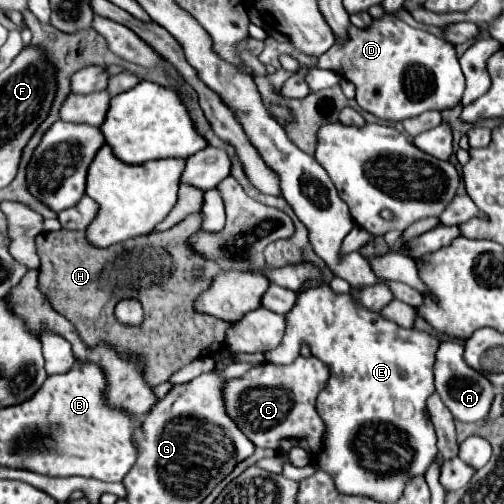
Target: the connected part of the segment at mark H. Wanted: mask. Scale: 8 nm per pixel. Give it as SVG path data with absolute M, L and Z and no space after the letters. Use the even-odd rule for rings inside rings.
M192 214L164 232L150 232L108 248L90 246L84 240L84 232L42 232L36 236L40 292L58 314L74 324L86 348L98 344L110 346L122 358L140 362L144 380L150 386L158 386L182 366L196 358L212 356L224 346L228 322L208 314L196 314L192 308L194 298L220 272L216 264L208 264L208 260L202 264L200 256L192 256L184 248L184 240L196 228L200 228L200 216ZM194 268L202 268L202 274L194 276ZM124 298L140 300L146 312L142 326L120 326L116 322L112 310Z

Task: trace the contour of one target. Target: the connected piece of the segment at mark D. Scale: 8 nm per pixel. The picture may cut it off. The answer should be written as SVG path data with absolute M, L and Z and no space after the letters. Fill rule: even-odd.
M384 14L384 18L374 20L372 26L364 28L364 30L350 26L348 32L350 32L350 40L344 44L334 44L334 48L324 52L324 56L318 58L318 68L332 70L332 72L340 74L342 78L346 78L348 82L352 82L356 86L356 100L362 110L366 110L382 120L402 122L402 120L418 116L426 110L442 112L442 110L448 110L448 108L454 108L456 104L460 104L464 88L466 88L466 78L460 70L458 54L456 54L454 46L448 44L446 40L442 40L430 32L412 28L392 14Z

